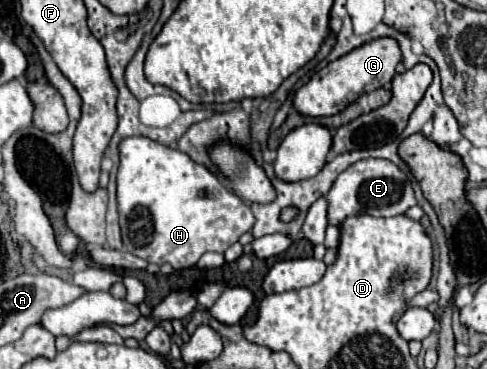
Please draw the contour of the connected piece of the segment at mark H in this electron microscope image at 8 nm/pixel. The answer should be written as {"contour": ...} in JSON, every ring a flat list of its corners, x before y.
{"contour":[[128,137,120,143,120,165,116,181,124,251,138,255,150,263,162,265,164,261,168,261,174,269,194,267,202,253,224,253,240,239,242,233,250,231,254,225,252,209,240,197,228,191,206,165,200,165,192,161,186,153,170,149,148,137]]}

